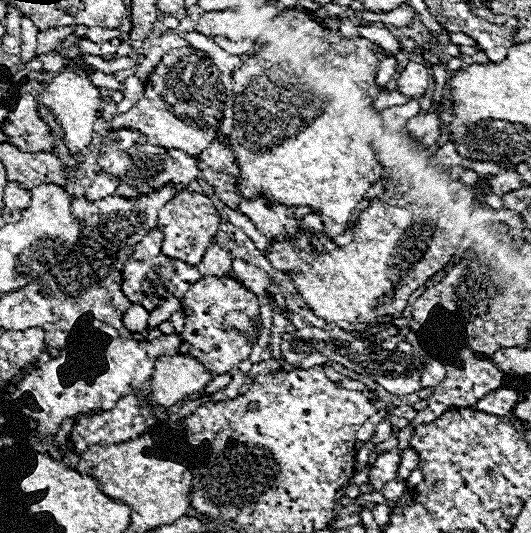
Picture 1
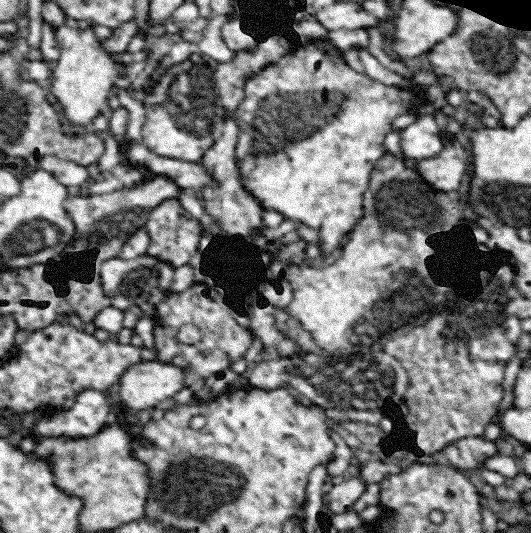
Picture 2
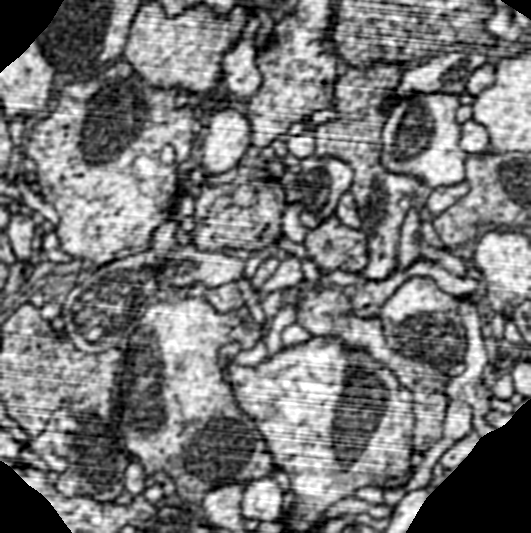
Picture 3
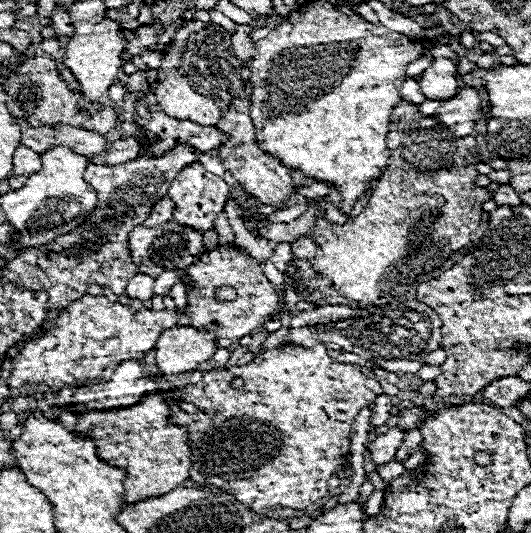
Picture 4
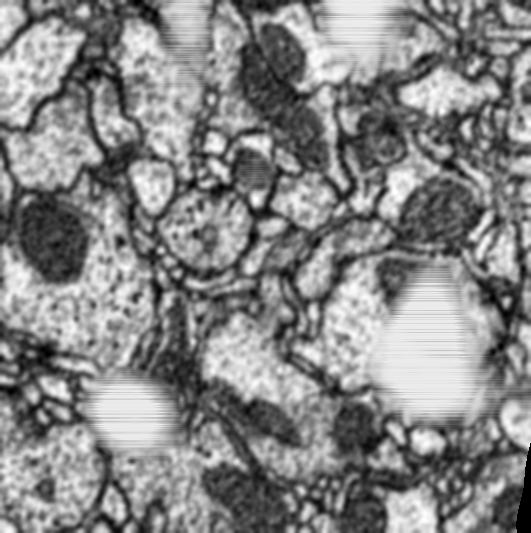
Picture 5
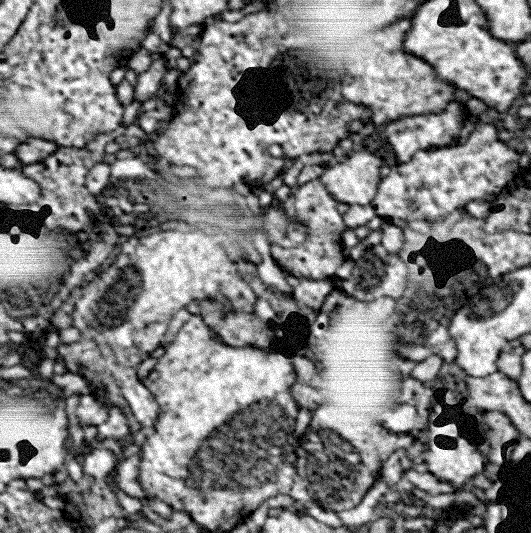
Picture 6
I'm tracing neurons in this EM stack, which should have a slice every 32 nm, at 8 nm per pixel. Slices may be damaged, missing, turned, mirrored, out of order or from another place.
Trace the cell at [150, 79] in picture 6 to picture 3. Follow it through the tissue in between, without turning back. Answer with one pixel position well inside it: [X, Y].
[19, 230]

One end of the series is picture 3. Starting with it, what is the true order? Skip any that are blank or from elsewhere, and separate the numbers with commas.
3, 2, 4, 5, 1, 6

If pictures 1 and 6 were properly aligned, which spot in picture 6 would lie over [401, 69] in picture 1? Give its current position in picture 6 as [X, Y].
[110, 473]

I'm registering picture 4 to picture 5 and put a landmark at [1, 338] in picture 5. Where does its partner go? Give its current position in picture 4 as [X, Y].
[333, 502]

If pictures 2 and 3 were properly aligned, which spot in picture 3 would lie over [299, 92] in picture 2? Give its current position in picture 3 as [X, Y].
[374, 430]

